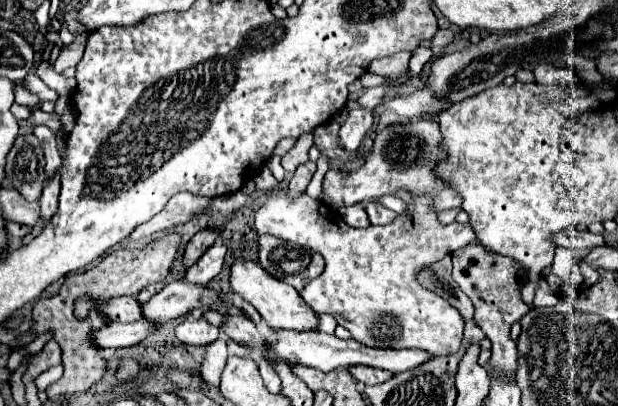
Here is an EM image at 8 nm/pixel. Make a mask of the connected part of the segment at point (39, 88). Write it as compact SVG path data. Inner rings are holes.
M36 50L34 52L34 62L31 67L31 74L23 80L23 86L25 86L31 93L39 97L41 102L52 101L56 102L59 95L54 90L50 89L39 77L35 74L39 66L39 59L41 57L42 50Z

